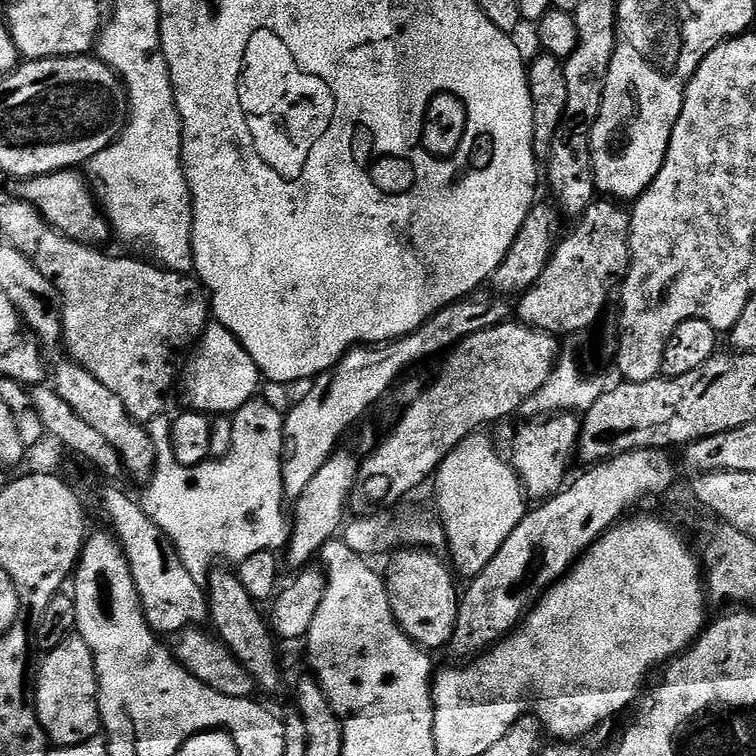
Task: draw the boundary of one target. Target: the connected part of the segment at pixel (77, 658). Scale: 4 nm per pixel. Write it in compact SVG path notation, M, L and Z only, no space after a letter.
M79 638L57 643L43 657L40 677L36 680L36 716L44 727L43 735L56 746L85 743L101 727L96 663L86 642Z

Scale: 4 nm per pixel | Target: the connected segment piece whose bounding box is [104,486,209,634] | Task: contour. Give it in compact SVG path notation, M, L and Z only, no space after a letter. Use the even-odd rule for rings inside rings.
M108 486L104 492L104 512L108 515L108 520L113 524L115 535L120 541L120 547L124 549L124 556L128 560L128 565L134 578L134 586L140 595L140 605L144 607L144 616L148 619L148 625L153 632L165 634L173 632L179 634L189 627L191 620L209 619L208 598L201 581L196 580L190 570L180 561L180 556L176 553L176 548L170 542L170 538L162 531L159 526L144 513L135 499L131 500L124 492L119 492L116 486Z

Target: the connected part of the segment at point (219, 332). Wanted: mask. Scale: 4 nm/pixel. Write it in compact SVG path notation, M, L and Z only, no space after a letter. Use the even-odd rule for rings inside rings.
M212 322L205 327L194 351L187 357L182 368L182 384L184 380L184 400L189 409L194 412L213 414L231 414L236 412L246 402L250 402L257 395L262 381L260 367L250 358L250 354L240 345L236 335L219 322Z

